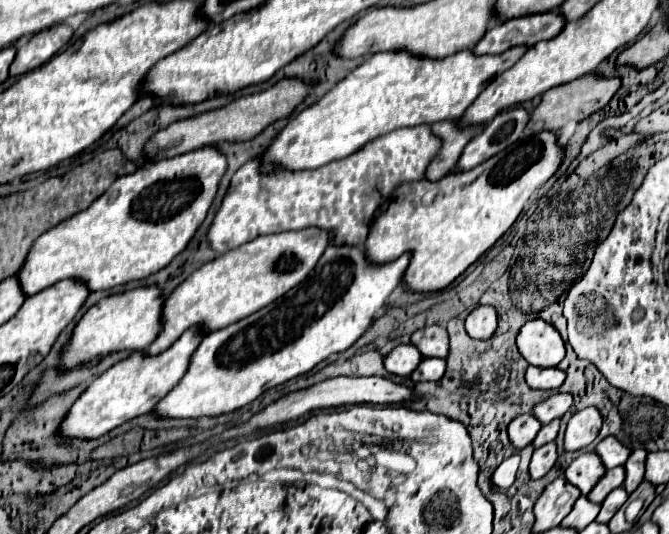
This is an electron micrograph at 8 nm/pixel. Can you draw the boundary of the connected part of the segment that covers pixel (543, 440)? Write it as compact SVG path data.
M553 420L553 422L545 424L545 426L539 430L539 434L535 436L533 446L539 448L539 446L543 446L543 444L547 444L547 442L553 442L553 440L557 438L557 432L559 432L559 420Z

